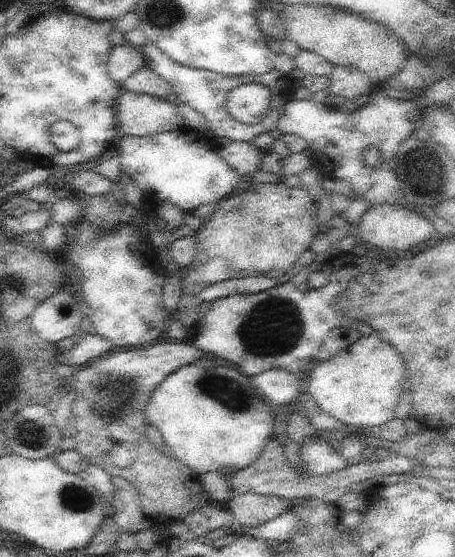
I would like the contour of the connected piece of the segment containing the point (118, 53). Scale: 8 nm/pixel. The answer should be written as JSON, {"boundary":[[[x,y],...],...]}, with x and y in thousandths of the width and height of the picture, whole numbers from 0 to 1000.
{"boundary":[[[273,75],[246,88],[235,117],[242,140],[268,154],[290,133],[323,117],[323,108],[310,86]]]}

